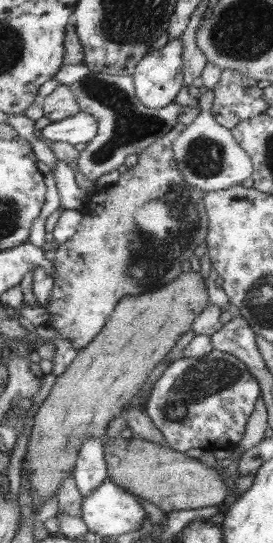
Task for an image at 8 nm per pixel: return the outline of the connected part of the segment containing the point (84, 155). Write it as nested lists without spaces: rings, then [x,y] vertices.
[[[84,63],[68,64],[62,66],[62,71],[57,74],[56,80],[60,85],[70,86],[74,99],[80,107],[80,111],[86,112],[98,119],[98,136],[94,138],[85,150],[82,150],[78,157],[77,164],[79,171],[83,174],[82,179],[78,179],[83,186],[86,176],[93,181],[94,189],[85,192],[90,198],[96,192],[96,180],[112,170],[116,170],[124,164],[124,159],[129,155],[138,155],[144,148],[168,134],[176,123],[182,108],[176,103],[166,106],[162,110],[152,110],[144,106],[135,96],[134,79],[117,75],[97,73]]]

